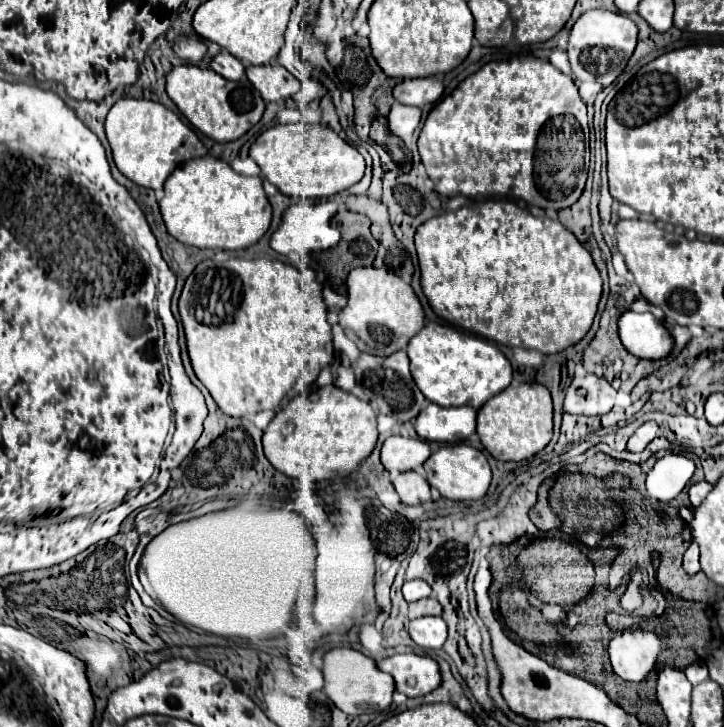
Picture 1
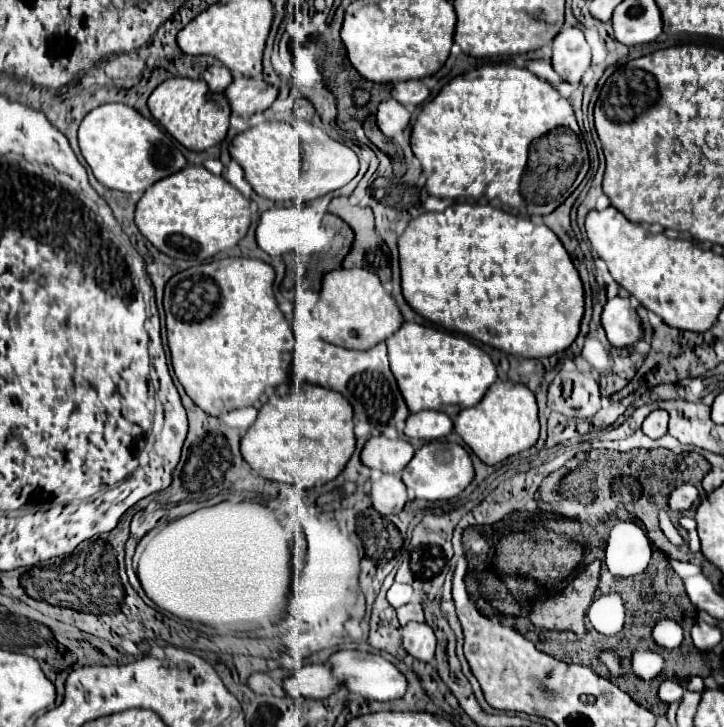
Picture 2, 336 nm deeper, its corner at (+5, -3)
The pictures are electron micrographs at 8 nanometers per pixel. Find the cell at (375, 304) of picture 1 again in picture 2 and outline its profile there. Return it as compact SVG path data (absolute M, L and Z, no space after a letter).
M334 269L324 275L320 299L314 307L314 319L318 333L326 343L338 347L366 351L386 337L390 337L402 325L402 315L396 301L384 291L378 275L366 269Z

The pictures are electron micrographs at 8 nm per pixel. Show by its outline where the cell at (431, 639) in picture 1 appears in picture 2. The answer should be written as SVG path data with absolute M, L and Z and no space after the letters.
M408 623L402 631L404 649L418 661L432 663L436 649L436 635L426 623Z

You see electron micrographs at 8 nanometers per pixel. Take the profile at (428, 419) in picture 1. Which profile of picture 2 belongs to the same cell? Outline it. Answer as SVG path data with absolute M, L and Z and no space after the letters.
M420 411L406 419L404 435L410 439L434 441L446 437L452 431L452 419L442 411Z

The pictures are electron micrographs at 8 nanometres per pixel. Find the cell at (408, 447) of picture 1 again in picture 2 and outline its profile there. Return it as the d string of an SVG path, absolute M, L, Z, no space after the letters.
M384 435L370 437L360 453L360 461L370 467L371 484L378 481L382 475L398 475L402 479L400 471L410 463L412 457L414 447L406 439L388 439Z

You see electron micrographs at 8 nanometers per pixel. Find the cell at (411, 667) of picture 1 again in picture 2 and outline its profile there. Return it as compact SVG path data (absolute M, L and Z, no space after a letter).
M336 651L328 659L330 667L342 675L342 685L350 693L358 693L364 699L372 701L392 701L400 699L406 693L406 677L384 657L372 655L372 653L362 653L362 651Z

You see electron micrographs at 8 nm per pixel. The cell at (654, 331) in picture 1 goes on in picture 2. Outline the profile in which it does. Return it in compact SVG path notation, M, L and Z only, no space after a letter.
M624 297L608 299L602 309L602 327L614 347L634 345L642 337L640 317Z

